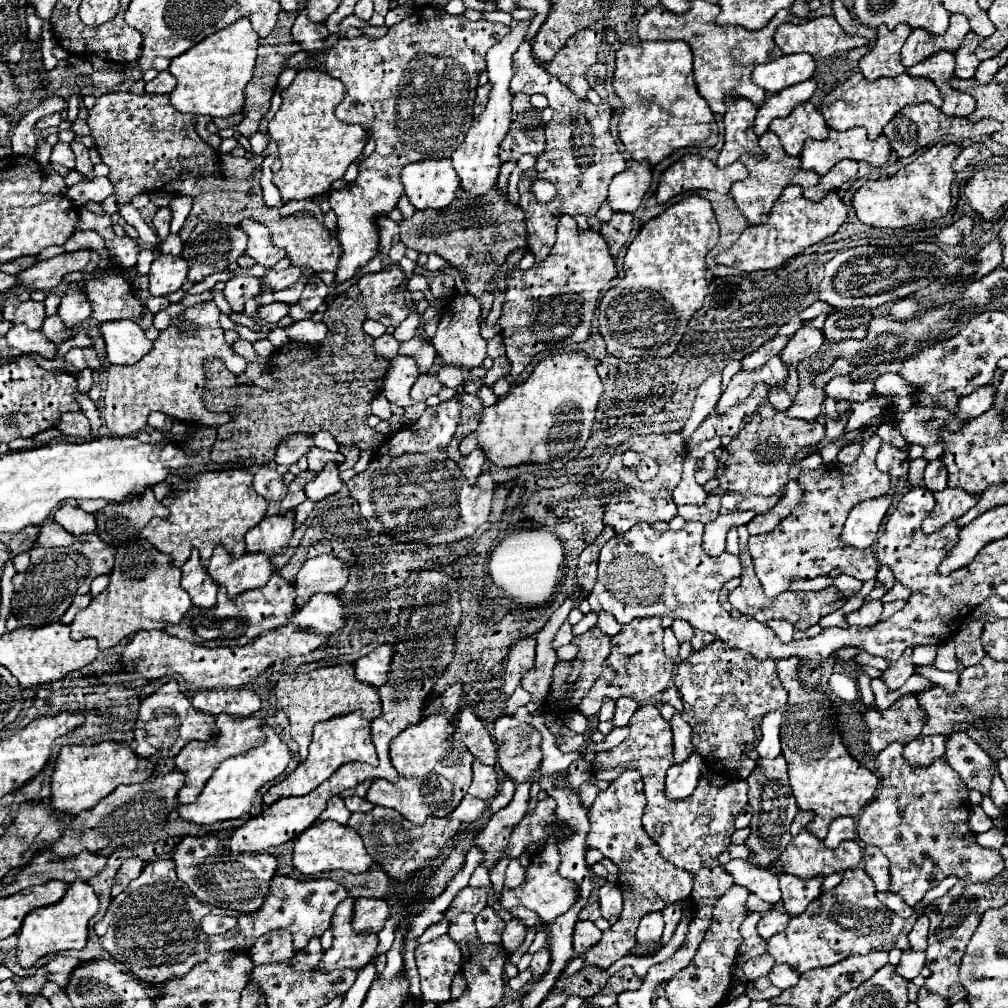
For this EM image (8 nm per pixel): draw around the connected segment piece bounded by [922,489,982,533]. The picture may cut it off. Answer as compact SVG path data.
M944 489L944 491L936 491L934 499L936 499L936 507L932 509L932 513L924 519L922 523L922 531L924 533L934 533L938 531L942 525L946 525L952 519L962 517L970 507L974 507L980 501L982 495L968 495L968 491L964 489Z

